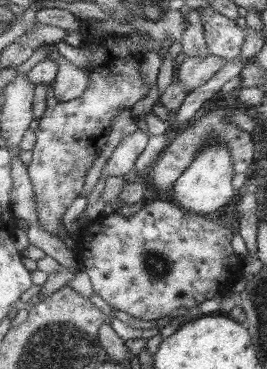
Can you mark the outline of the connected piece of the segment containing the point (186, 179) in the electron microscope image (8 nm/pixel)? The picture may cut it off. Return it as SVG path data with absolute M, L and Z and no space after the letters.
M211 141L211 145L205 145L195 161L189 165L189 169L185 169L185 173L175 181L173 185L173 201L179 203L181 211L191 213L191 215L199 215L199 217L209 217L215 211L223 211L225 203L231 199L233 195L233 161L231 161L231 153L227 147L217 145Z

